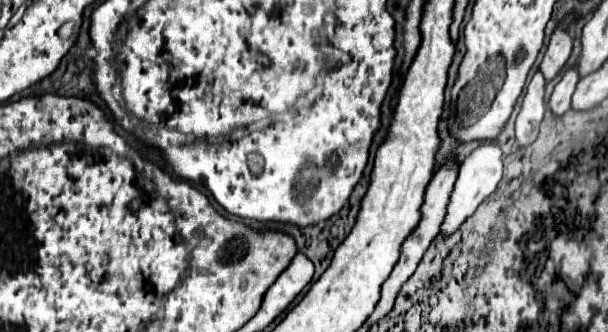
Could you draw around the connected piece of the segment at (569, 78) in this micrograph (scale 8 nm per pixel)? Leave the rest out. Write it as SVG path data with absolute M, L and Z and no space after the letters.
M575 65L571 69L565 71L563 79L555 85L555 91L549 99L549 109L555 115L563 115L569 107L571 107L571 93L575 93L575 85L579 83L579 73L575 69Z

